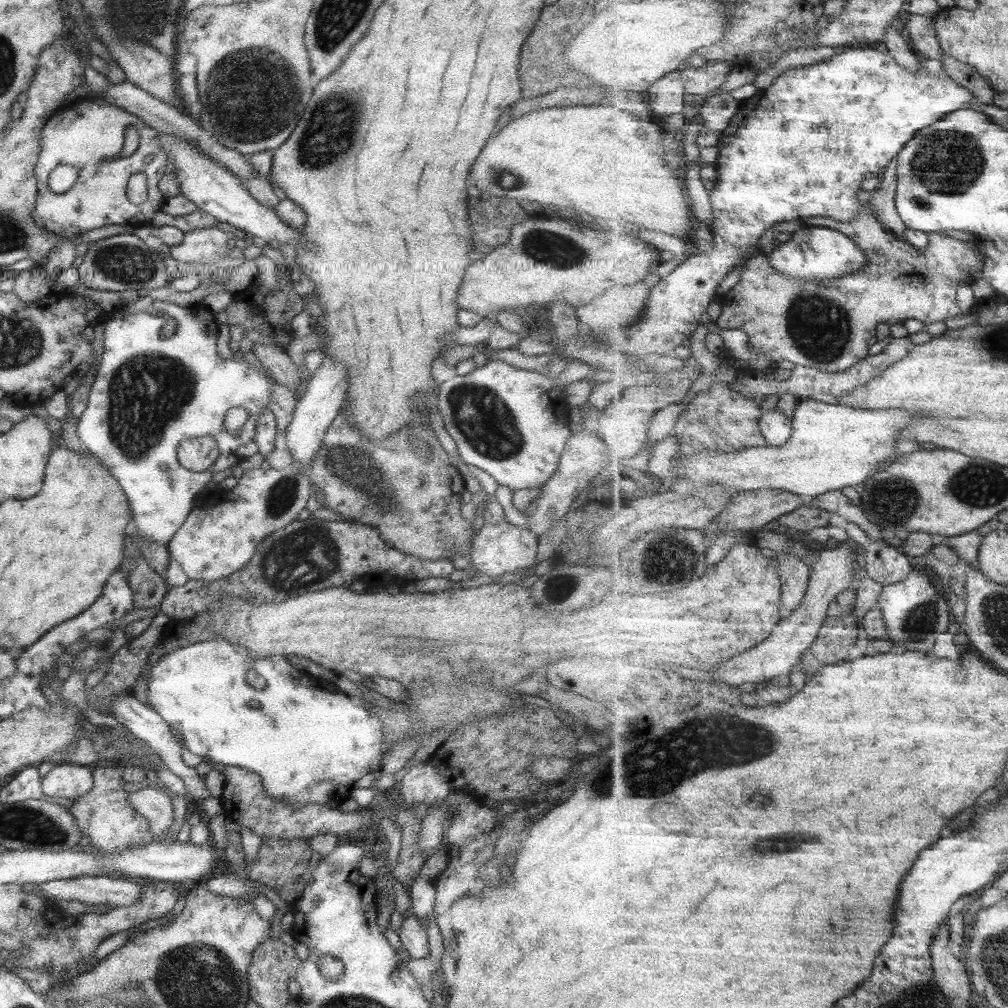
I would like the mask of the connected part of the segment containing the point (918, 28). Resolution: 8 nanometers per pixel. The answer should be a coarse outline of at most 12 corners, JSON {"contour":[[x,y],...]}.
{"contour":[[925,15],[906,24],[920,57],[941,60],[935,21]]}

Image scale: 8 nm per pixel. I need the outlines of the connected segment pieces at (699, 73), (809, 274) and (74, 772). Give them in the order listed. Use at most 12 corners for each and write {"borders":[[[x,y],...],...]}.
{"borders":[[[730,62],[681,71],[686,92],[699,99],[726,81]],[[803,225],[768,255],[791,281],[829,281],[869,263],[855,240]],[[54,764],[40,791],[73,801],[92,785],[88,766]]]}

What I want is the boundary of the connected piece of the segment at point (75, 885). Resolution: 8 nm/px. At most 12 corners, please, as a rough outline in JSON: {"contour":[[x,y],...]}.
{"contour":[[81,876],[38,885],[50,900],[77,900],[108,909],[144,894],[139,883]]}

